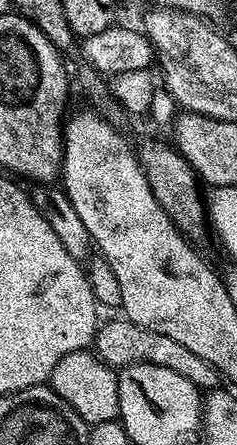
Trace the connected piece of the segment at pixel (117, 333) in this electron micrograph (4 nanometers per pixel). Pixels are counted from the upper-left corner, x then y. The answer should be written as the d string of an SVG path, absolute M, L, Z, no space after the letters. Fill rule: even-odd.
M126 319L118 320L104 320L95 334L94 352L106 365L122 367L149 363L157 367L169 367L169 371L177 371L177 375L189 379L189 383L193 383L201 391L220 388L221 378L218 371L205 363L201 355L193 355L193 351L187 350L182 343L169 339L169 335L157 335L157 331L149 331L149 327L137 327L137 323Z

